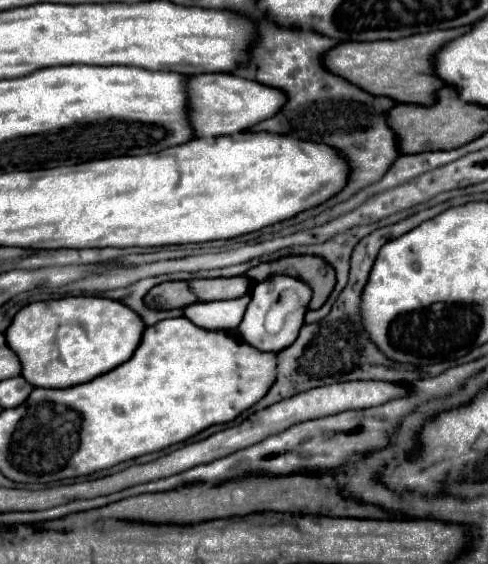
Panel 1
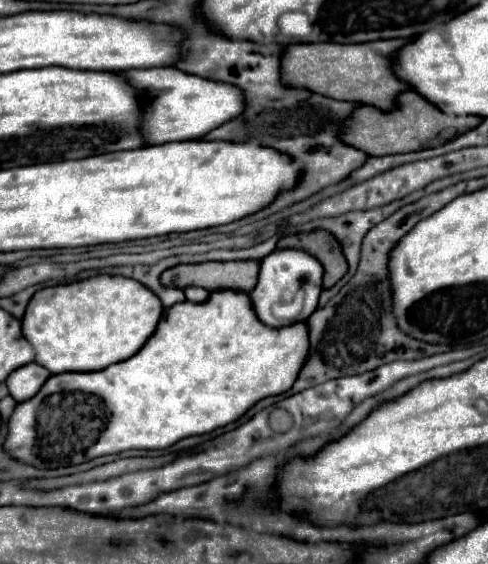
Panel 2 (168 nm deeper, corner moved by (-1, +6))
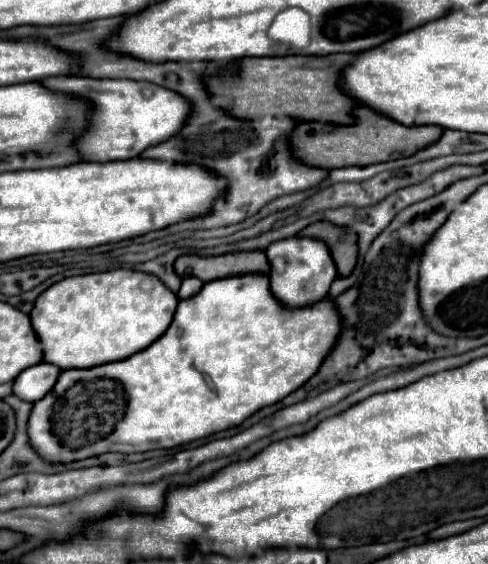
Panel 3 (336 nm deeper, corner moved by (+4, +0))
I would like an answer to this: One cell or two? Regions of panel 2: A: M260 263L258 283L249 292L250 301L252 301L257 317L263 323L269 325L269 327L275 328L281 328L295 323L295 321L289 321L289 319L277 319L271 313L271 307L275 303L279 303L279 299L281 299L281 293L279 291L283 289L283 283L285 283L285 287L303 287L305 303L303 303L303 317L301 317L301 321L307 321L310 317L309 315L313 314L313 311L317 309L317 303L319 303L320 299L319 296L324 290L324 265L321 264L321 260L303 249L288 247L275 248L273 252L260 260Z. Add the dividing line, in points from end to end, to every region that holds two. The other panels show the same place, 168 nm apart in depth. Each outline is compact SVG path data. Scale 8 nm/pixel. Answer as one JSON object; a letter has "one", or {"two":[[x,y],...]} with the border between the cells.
{"A":"one"}

